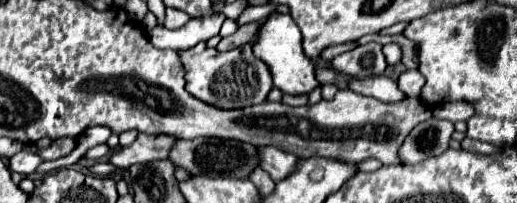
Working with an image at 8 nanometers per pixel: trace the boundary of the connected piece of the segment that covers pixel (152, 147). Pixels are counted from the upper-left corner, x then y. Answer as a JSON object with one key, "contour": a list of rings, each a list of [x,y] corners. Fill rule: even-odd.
{"contour":[[[139,133],[137,141],[129,147],[121,147],[117,153],[113,153],[109,157],[109,161],[119,167],[119,169],[127,169],[135,163],[149,163],[149,161],[157,161],[157,159],[167,159],[173,145],[175,145],[177,137],[171,135],[147,135],[147,133]]]}

